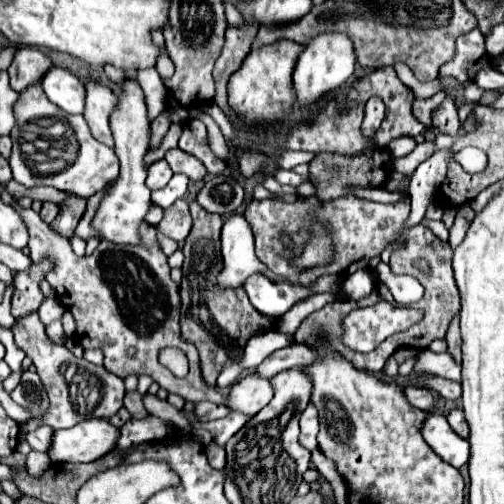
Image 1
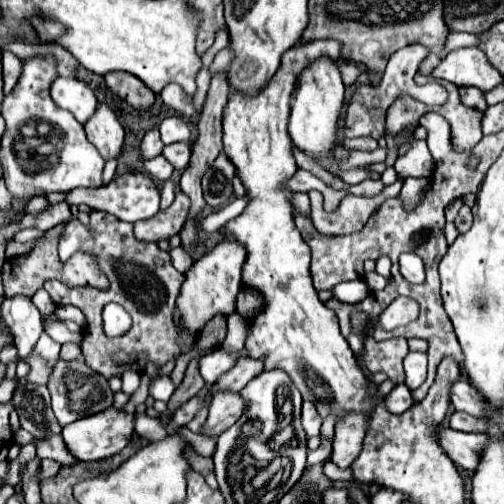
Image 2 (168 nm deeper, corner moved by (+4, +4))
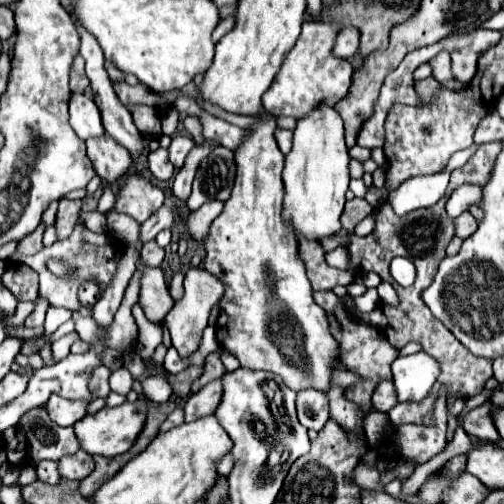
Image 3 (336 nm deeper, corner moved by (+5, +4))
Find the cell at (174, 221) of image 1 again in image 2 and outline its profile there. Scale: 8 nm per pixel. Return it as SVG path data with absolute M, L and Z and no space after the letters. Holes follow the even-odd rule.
M178 191L174 203L168 209L160 211L152 219L134 223L134 233L138 235L138 239L146 239L146 241L172 239L184 227L188 207L190 207L190 201L186 199L186 195L182 191Z

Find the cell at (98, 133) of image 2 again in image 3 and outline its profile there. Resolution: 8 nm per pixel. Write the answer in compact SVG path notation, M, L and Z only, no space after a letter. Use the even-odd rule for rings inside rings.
M103 135L101 139L89 139L87 155L95 167L95 173L105 183L115 183L133 167L129 151L125 151L125 147L121 147L119 143L113 143L109 135Z

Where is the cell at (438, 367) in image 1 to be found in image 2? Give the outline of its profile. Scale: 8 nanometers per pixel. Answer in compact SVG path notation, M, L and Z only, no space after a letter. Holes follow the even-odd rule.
M410 351L404 357L404 371L406 371L406 385L414 391L426 381L426 353Z

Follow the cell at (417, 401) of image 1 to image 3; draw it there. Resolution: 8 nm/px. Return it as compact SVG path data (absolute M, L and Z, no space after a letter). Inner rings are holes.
M379 381L375 391L373 391L371 401L373 401L373 409L387 413L397 403L397 397L393 395L393 383L391 381Z

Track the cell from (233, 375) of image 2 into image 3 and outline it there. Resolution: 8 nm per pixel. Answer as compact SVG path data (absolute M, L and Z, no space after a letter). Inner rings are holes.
M221 379L207 383L201 391L191 395L183 407L185 411L185 423L197 421L201 417L207 417L215 413L217 403L221 401Z

